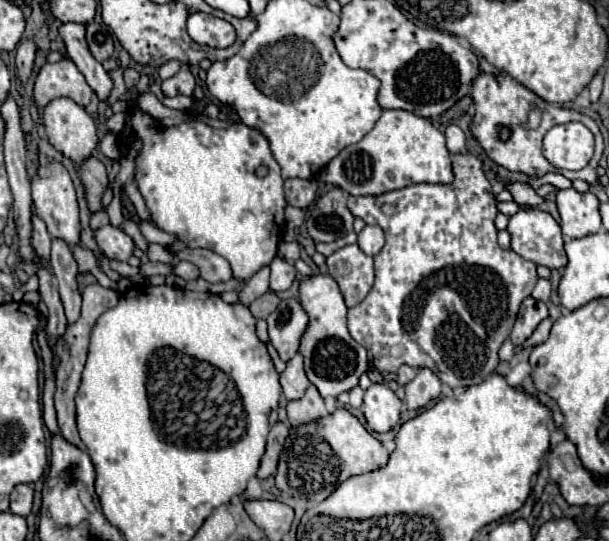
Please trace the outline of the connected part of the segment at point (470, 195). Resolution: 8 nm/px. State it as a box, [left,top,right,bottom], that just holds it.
[347,153,537,387]

